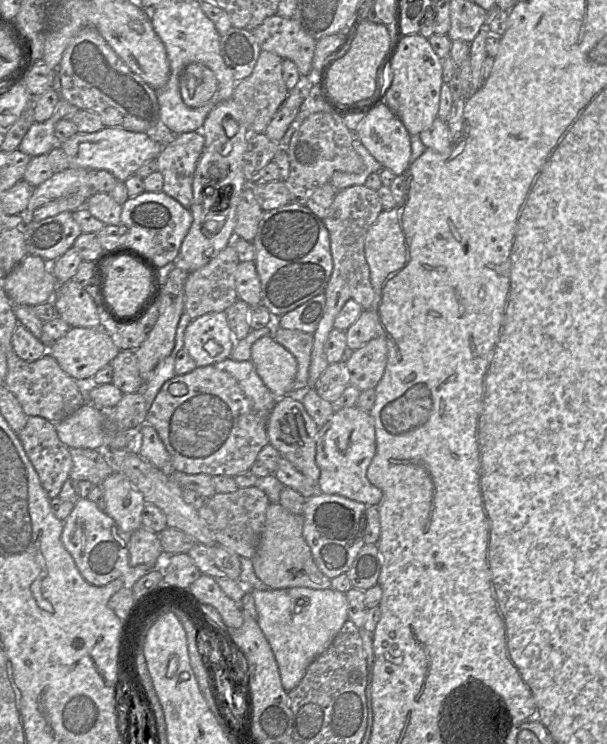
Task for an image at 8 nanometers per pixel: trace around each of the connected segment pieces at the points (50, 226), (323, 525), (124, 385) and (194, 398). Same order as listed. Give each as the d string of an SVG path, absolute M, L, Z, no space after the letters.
M62 212L38 222L26 217L27 254L39 256L46 262L53 263L73 247L76 238L81 234L81 228L73 219L72 212Z
M316 493L306 500L303 537L318 569L329 579L348 572L364 546L367 505L335 494Z
M120 350L111 361L113 369L112 384L123 394L141 392L141 378L135 350Z
M227 358L167 380L150 406L146 421L156 429L169 452L172 470L186 474L235 477L249 471L260 450L269 443L267 421L277 399L257 374L251 360Z

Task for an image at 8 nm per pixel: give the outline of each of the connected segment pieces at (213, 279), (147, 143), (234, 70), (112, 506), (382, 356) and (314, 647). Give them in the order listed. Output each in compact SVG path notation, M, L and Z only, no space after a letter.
M230 243L206 265L189 273L184 286L184 311L192 320L210 312L223 312L239 299L235 284L235 272L239 263L237 252Z
M104 127L93 133L76 133L60 145L69 160L69 168L93 172L106 170L119 182L125 182L146 162L156 160L163 146L146 133L129 132L113 127Z
M233 26L220 36L220 48L235 82L251 75L262 51L251 31Z
M114 471L101 484L105 513L126 533L133 533L142 526L143 495L122 473Z
M381 336L347 353L344 361L350 372L350 384L360 391L375 388L383 376L388 357L386 340Z
M293 587L251 591L258 613L258 625L275 656L282 687L288 692L298 685L309 664L331 645L347 621L347 597L333 588Z

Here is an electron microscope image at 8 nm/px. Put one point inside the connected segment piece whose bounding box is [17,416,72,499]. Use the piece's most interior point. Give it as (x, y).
(51, 458)

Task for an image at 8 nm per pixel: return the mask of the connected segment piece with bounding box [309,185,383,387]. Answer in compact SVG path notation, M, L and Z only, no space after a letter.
M354 185L336 193L327 216L321 219L329 233L333 270L325 290L325 312L313 334L309 387L315 386L329 364L325 355L325 343L333 329L334 319L346 301L353 299L364 310L369 310L372 306L374 290L370 280L369 265L365 257L365 236L382 209L377 190L372 190L365 185Z

